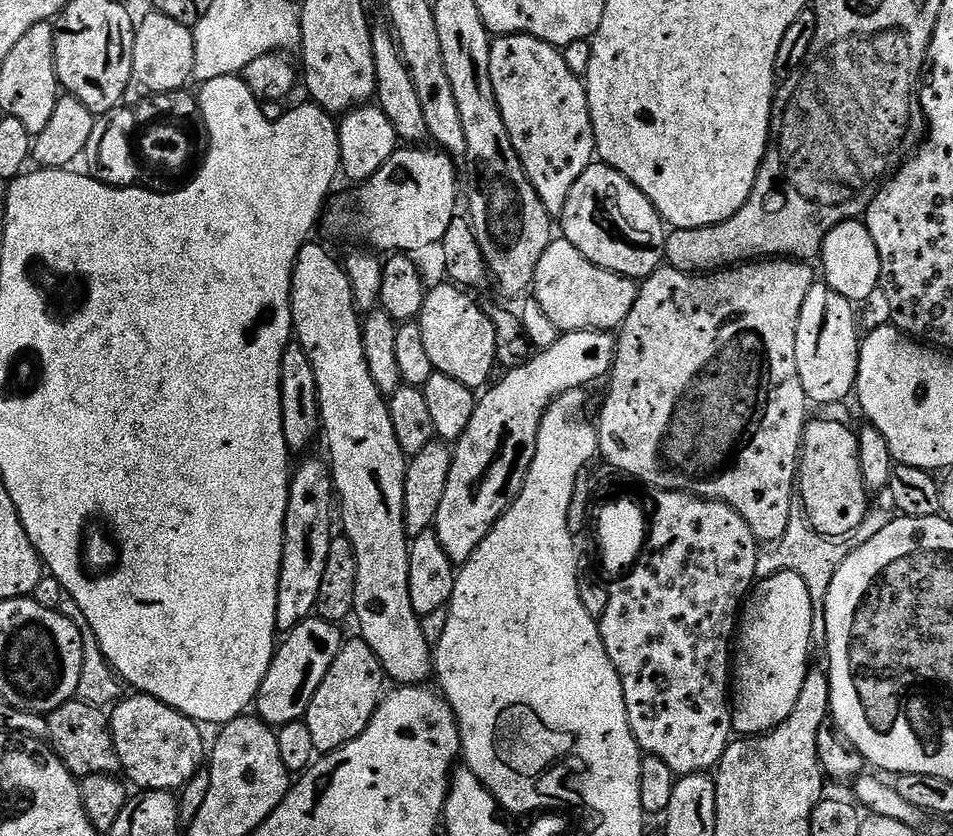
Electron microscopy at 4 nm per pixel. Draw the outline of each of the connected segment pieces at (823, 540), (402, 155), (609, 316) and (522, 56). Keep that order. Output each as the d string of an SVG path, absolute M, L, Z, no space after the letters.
M794 502L791 506L791 518L789 525L786 526L786 534L782 541L784 547L784 564L783 569L787 572L798 573L804 582L806 582L807 590L810 592L811 598L811 642L815 649L820 650L827 647L828 635L826 634L825 620L825 598L829 592L830 584L834 580L834 575L838 572L838 568L854 550L866 542L870 542L871 538L880 536L884 529L888 529L891 522L897 518L895 505L886 504L886 506L876 505L869 509L866 518L863 519L862 525L858 526L856 531L851 535L835 540L818 534L808 524L808 518L804 512L804 505Z
M420 146L397 147L393 156L378 170L378 174L374 174L359 185L360 193L356 196L356 205L346 209L345 212L329 207L322 220L323 227L328 227L336 236L344 236L349 232L360 240L369 240L373 244L371 247L377 253L384 252L383 254L417 254L416 252L430 247L431 244L439 245L443 241L446 230L450 230L450 222L458 214L457 165L447 152L432 151L436 152L423 152Z
M563 238L553 239L546 254L538 258L530 289L531 295L536 295L533 296L535 304L561 333L582 330L612 332L619 329L634 306L637 291L637 281L594 266L594 262L587 260L571 242Z
M518 35L498 36L492 40L492 49L490 50L490 82L494 82L494 94L498 98L498 110L502 110L502 122L506 122L506 130L510 134L510 142L514 142L514 150L522 162L522 166L526 170L526 174L530 178L530 182L534 186L542 206L546 206L549 216L559 218L566 206L566 198L570 198L570 190L574 186L574 182L578 182L578 178L582 178L582 174L594 163L594 157L596 156L596 139L594 138L594 126L590 118L588 89L585 81L572 73L569 66L566 66L563 51L557 48L556 45L548 44L546 41L539 40L533 36Z

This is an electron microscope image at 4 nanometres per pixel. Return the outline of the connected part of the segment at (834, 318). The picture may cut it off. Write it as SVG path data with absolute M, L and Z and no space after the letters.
M823 282L813 284L806 302L802 302L796 335L798 378L802 378L802 390L813 405L840 404L856 391L862 336L856 333L856 312L852 308L853 301L842 298Z

